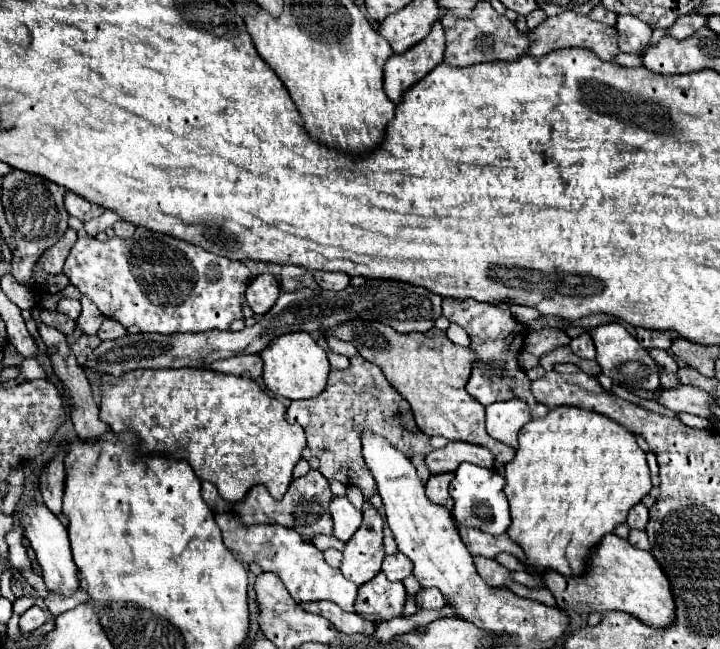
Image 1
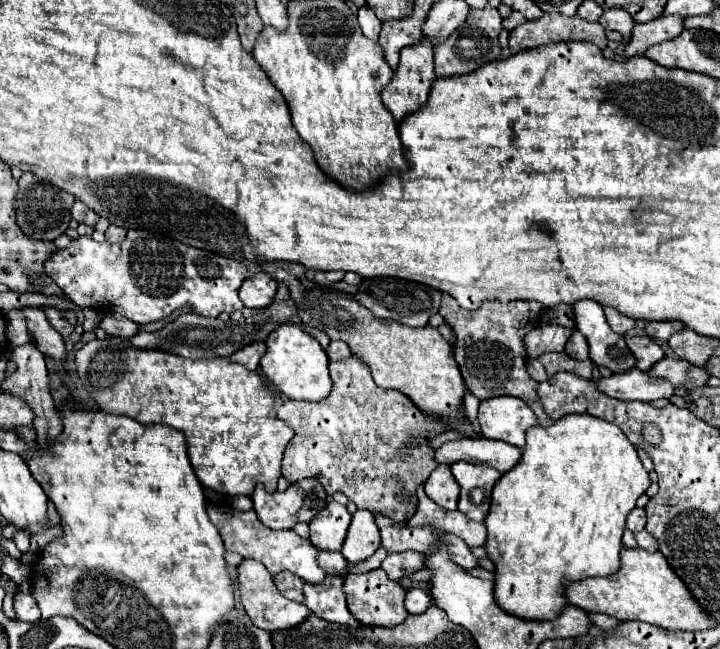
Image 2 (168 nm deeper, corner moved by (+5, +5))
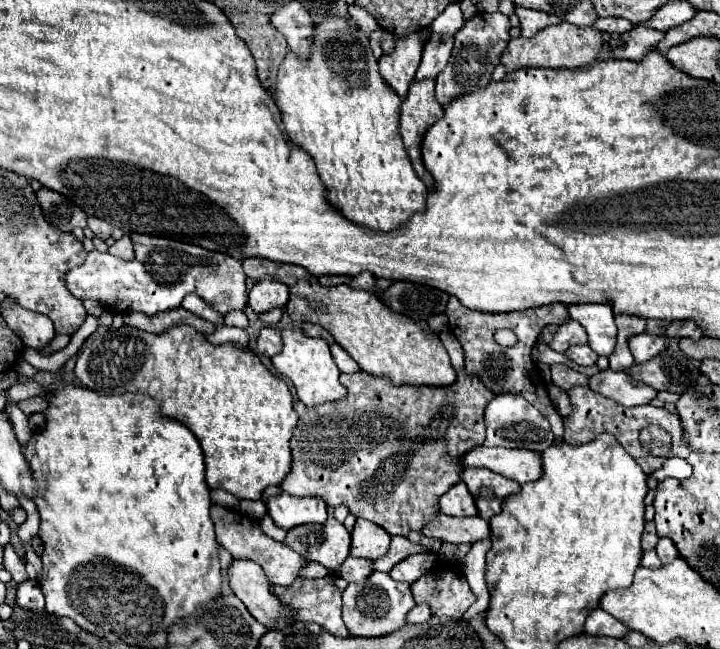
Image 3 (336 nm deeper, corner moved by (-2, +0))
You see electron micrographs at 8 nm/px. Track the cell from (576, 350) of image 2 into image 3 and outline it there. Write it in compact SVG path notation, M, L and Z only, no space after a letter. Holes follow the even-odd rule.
M576 345L576 347L570 347L566 353L564 353L570 361L574 361L576 365L582 365L582 367L590 367L598 361L598 355L588 347L588 345Z

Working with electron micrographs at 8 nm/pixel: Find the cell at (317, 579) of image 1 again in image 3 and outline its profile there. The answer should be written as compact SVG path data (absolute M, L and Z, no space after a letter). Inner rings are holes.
M214 503L210 507L210 517L214 521L218 543L224 549L228 549L232 553L232 557L236 557L236 559L256 561L264 569L270 585L282 585L282 587L292 585L292 581L298 577L300 569L306 565L306 559L302 555L298 555L296 551L292 551L284 543L278 543L278 541L270 539L268 535L264 535L262 529L260 529L260 525L258 525L258 521L246 517L244 513L234 513L234 511L224 509L222 505Z

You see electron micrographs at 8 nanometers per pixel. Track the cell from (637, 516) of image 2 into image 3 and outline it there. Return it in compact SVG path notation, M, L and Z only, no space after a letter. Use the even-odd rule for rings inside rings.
M650 521L650 523L646 523L646 527L644 527L644 535L642 535L642 549L644 549L644 551L654 549L654 547L656 547L656 543L658 543L656 527L654 527L654 523Z

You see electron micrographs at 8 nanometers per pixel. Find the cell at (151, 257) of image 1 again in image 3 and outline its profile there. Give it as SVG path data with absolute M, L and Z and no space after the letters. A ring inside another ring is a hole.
M132 233L134 241L134 253L136 257L132 261L124 261L120 257L114 257L110 253L90 251L84 265L74 267L66 275L66 285L72 295L78 299L96 299L100 301L108 311L142 311L146 315L156 315L162 311L178 309L182 299L188 293L200 295L212 309L226 315L232 309L246 309L248 293L246 293L246 275L242 271L242 263L238 259L232 259L230 255L220 255L218 251L204 251L204 247L196 247L192 243L180 243L164 237L154 237L146 233Z

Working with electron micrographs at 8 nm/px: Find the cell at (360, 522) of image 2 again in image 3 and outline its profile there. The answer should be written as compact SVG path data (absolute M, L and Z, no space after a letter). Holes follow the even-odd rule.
M358 519L354 529L352 529L352 547L350 555L352 557L364 557L364 559L380 559L386 555L390 545L390 535L380 529L372 521Z

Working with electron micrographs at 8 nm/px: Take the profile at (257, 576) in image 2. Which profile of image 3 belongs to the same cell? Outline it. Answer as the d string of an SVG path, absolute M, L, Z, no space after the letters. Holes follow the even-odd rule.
M234 559L228 567L228 583L250 615L268 629L282 629L292 623L294 611L270 593L270 583L256 561Z

